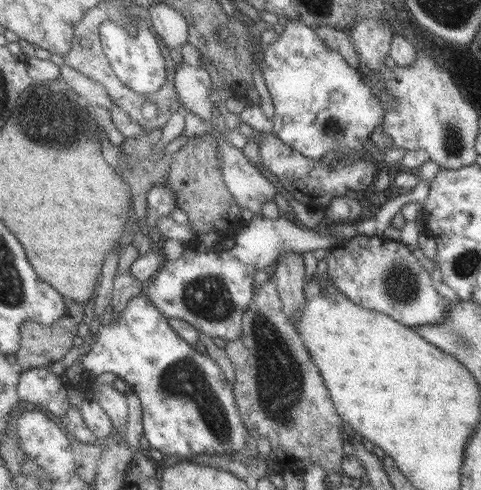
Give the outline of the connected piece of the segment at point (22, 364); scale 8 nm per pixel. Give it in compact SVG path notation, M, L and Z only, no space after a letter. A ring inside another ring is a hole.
M68 300L69 309L67 316L55 322L51 326L43 326L37 322L26 322L22 327L22 345L16 354L16 366L20 372L31 370L32 368L41 368L51 366L51 364L61 361L67 355L69 349L73 348L73 343L77 339L79 325L83 323L85 315L85 302L79 303L75 300Z

